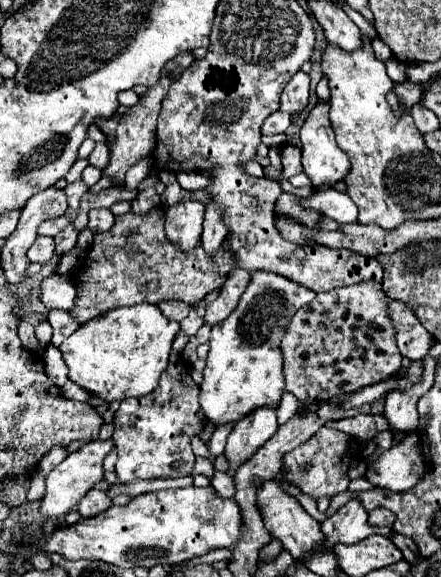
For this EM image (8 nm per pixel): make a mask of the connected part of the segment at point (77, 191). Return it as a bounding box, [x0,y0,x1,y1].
[65,180,89,210]

